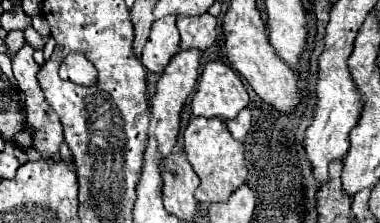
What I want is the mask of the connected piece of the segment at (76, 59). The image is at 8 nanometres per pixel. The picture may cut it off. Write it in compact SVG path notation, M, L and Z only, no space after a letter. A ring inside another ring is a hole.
M69 53L63 59L59 67L59 77L73 83L81 83L81 85L93 85L97 81L95 67L81 53Z

